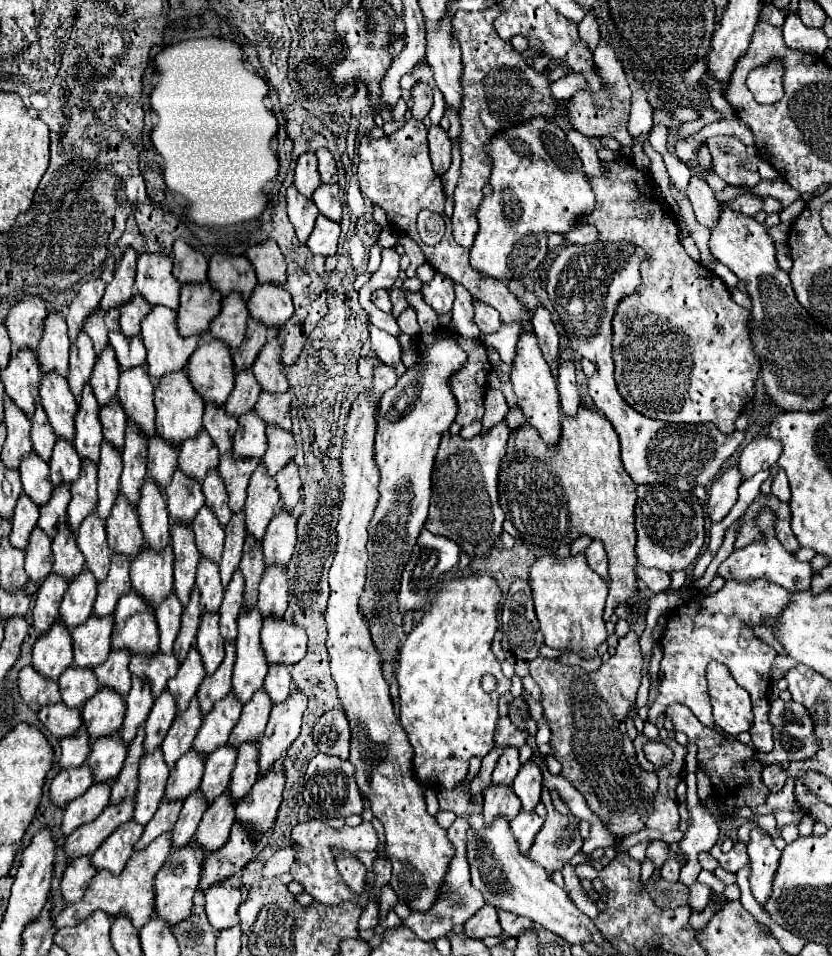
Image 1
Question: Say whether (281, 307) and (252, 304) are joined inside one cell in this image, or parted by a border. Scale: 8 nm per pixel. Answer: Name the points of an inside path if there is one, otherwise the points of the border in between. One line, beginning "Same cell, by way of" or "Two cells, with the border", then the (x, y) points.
Same cell, by way of (277, 303)

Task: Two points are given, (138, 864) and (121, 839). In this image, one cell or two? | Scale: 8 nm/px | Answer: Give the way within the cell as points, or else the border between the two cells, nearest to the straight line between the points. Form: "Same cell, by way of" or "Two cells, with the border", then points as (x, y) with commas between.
Two cells, with the border (97, 871), (105, 870), (111, 873), (111, 875), (119, 875), (134, 852)

